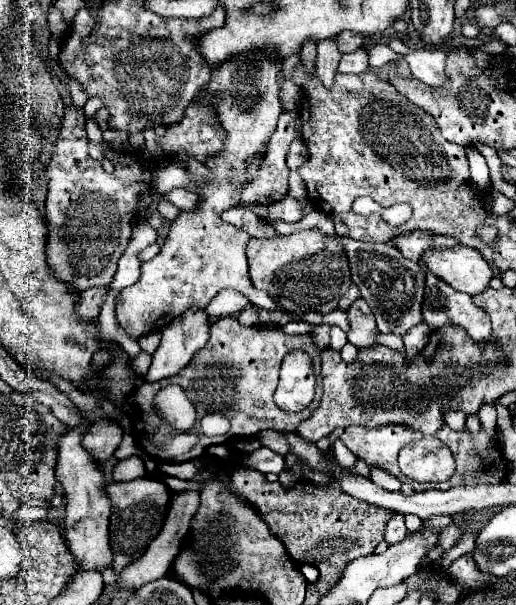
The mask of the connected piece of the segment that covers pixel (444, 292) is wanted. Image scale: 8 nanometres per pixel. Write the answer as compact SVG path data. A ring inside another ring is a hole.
M425 272L425 300L423 318L429 328L443 328L447 322L463 326L475 342L491 338L489 316L471 302L471 296L453 290L447 282L431 272Z

